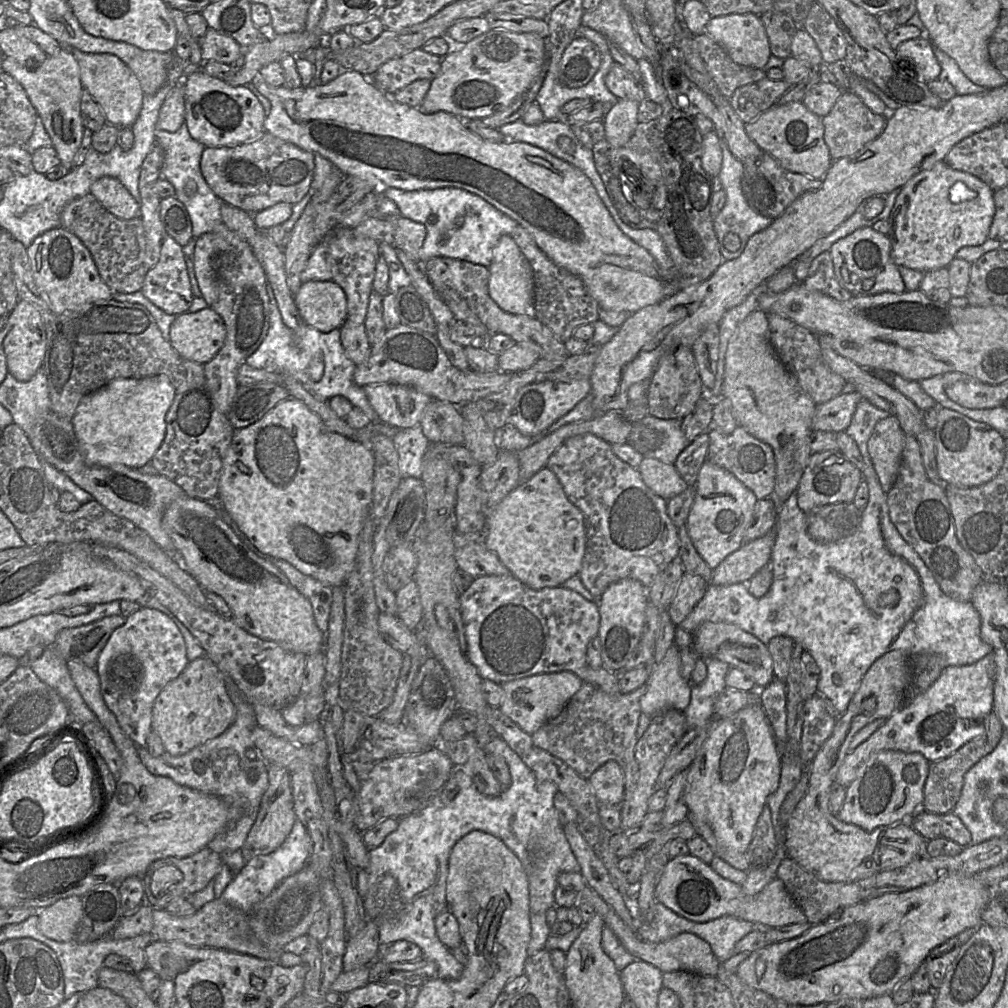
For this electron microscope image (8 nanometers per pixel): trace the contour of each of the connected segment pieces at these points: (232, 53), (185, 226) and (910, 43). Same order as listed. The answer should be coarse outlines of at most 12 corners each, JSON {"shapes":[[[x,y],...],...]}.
{"shapes":[[[208,29],[203,61],[232,65],[243,49],[233,38]],[[175,196],[160,200],[167,235],[182,247],[193,238],[186,207]],[[927,37],[904,41],[897,57],[912,64],[919,81],[937,79],[941,65]]]}

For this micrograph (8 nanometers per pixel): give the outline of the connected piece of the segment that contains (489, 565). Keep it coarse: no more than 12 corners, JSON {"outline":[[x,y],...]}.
{"outline":[[455,532],[458,568],[473,578],[510,574],[484,536]]}

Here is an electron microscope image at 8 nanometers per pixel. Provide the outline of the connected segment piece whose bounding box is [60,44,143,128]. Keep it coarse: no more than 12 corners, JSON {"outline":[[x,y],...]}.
{"outline":[[70,50],[106,122],[131,128],[143,91],[115,55]]}

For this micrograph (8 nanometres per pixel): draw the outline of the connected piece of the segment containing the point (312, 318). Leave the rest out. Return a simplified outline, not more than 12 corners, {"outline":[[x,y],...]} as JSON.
{"outline":[[333,280],[301,284],[294,302],[303,322],[323,333],[347,320]]}

